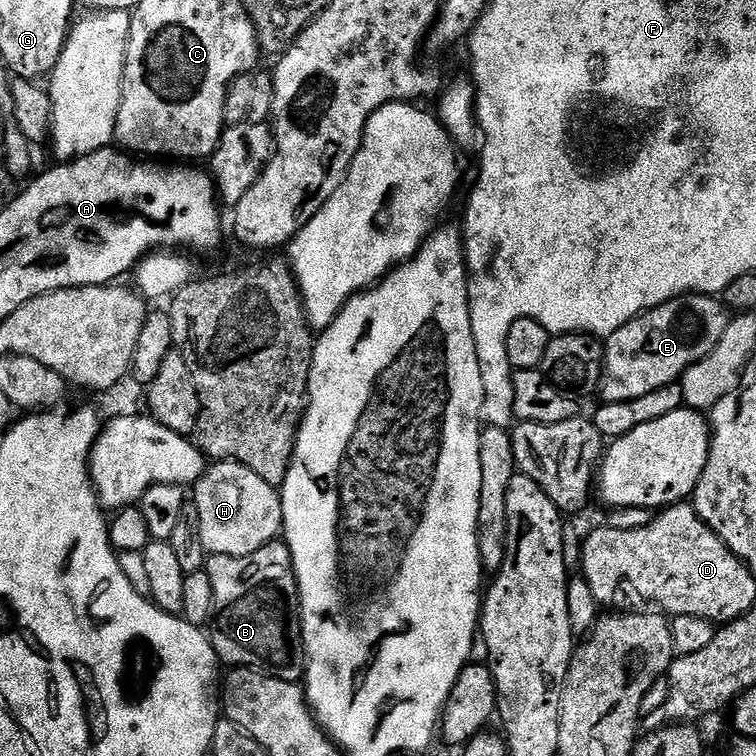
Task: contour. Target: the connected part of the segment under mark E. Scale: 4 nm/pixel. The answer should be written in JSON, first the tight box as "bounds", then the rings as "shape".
{"bounds":[598,294,730,403],"shape":[[[689,294],[673,296],[665,304],[649,308],[647,312],[626,322],[626,326],[607,337],[604,344],[604,369],[598,385],[598,391],[604,395],[603,403],[642,398],[642,394],[650,394],[662,386],[677,383],[687,368],[706,358],[706,354],[710,354],[710,350],[722,342],[722,334],[726,334],[729,319],[730,312],[723,299],[712,294]]]}

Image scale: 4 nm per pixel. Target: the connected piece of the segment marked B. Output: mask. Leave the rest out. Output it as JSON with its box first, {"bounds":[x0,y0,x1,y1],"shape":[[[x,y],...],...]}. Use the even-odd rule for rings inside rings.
{"bounds":[206,538,302,681],"shape":[[[277,538],[254,554],[209,555],[206,571],[214,586],[210,639],[221,665],[267,670],[282,680],[299,681],[302,664],[288,645],[288,635],[300,636],[300,589],[287,543]]]}

